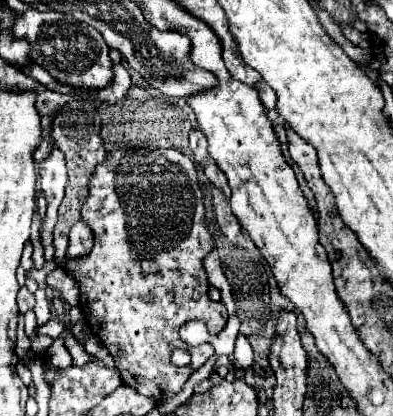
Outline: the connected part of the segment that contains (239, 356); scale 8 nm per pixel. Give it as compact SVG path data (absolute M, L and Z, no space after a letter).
M238 334L232 358L234 358L234 364L240 366L240 368L250 368L252 366L252 346L250 346L246 336Z

